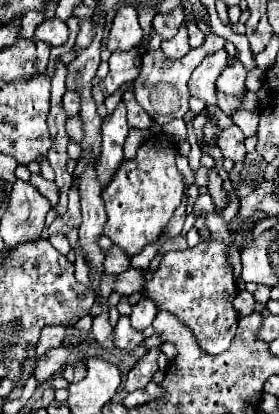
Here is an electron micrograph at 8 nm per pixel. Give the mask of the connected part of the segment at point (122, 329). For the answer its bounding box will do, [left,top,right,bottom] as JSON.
[116,316,144,350]

